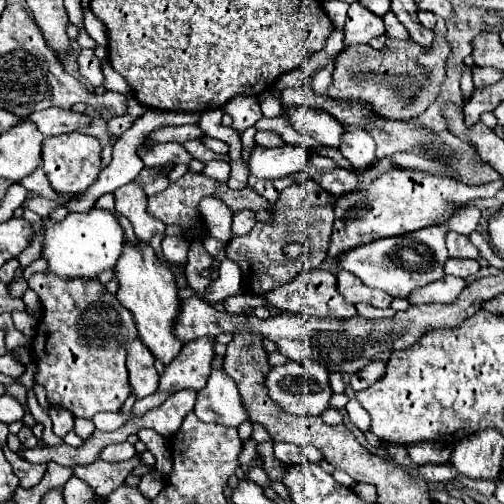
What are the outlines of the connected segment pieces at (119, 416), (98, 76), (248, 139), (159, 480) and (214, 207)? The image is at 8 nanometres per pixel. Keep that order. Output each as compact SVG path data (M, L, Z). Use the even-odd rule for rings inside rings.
M133 411L129 413L95 413L93 423L101 431L115 431L133 419Z
M82 49L76 60L79 65L79 72L95 87L103 85L104 76L101 70L101 62L95 57L93 50Z
M252 126L241 133L241 142L242 142L241 156L245 162L248 161L249 153L251 152L251 149L253 149L255 145L254 136L256 132L257 130L255 129L255 127Z
M157 471L147 473L145 477L141 477L139 489L141 489L141 493L143 493L145 497L149 495L149 499L155 499L155 497L159 495L159 491L163 489L163 477L161 477Z
M205 197L201 201L201 217L205 217L205 223L209 225L209 235L219 241L229 241L231 235L231 217L229 207L219 197Z

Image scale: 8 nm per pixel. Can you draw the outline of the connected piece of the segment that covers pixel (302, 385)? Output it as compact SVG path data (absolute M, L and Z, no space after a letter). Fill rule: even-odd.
M289 361L287 365L273 367L265 383L271 399L275 399L291 415L321 415L329 409L333 391L329 387L329 371L325 365L317 365L315 361Z

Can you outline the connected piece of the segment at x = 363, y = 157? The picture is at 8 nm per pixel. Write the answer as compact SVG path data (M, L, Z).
M355 125L345 127L345 141L341 141L339 151L355 165L355 173L361 175L367 171L367 165L375 159L375 141L373 137Z

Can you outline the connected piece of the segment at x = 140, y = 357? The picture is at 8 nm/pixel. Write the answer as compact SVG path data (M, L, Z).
M133 339L133 345L121 345L127 353L127 371L129 371L129 383L133 387L133 393L137 399L143 399L147 395L153 395L159 385L159 373L153 367L153 353L147 345L141 343L141 339Z

